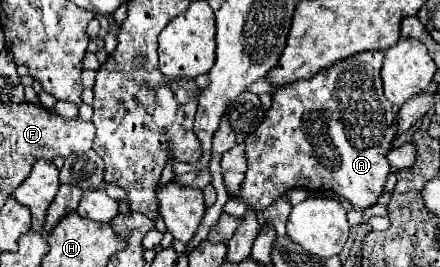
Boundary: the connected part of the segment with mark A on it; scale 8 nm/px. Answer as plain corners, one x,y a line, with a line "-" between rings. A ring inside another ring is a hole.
361,51
345,61
333,63
329,69
319,71
311,79
297,79
289,85
283,85
273,91
271,109
265,111
263,123
255,133
245,140
247,171
241,189
241,199
245,199
257,211
267,209
279,195
291,189
333,191
353,203
355,209
365,209
377,203
383,193
383,185
389,173
389,163
385,151
391,149
391,141
397,135
397,113
399,107
393,107
383,95
381,83
381,51

